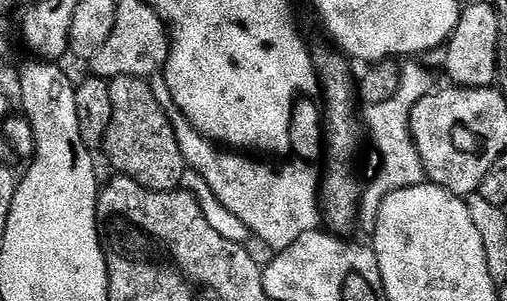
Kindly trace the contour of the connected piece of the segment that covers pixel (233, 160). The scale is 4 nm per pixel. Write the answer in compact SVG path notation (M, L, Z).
M163 72L150 75L148 80L151 92L171 121L185 166L204 177L216 199L230 214L236 215L254 237L257 236L270 250L277 252L284 251L306 232L319 228L320 173L311 166L311 162L293 161L280 169L244 156L247 154L221 147L201 134L178 109L169 87L165 85Z

